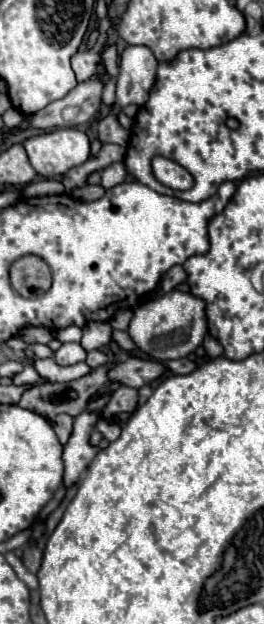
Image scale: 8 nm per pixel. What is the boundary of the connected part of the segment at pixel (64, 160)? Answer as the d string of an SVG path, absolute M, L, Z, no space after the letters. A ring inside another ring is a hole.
M58 128L22 142L32 168L44 178L60 178L70 168L84 164L90 154L88 136L74 128Z

